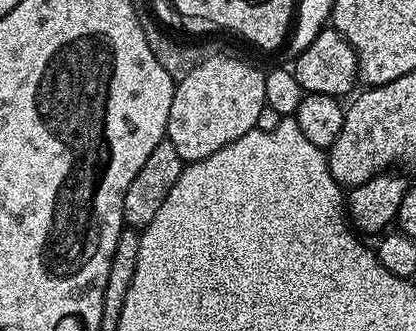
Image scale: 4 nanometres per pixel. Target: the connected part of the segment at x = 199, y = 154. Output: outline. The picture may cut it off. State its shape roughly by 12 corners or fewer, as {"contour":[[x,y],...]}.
{"contour":[[210,56],[176,82],[166,140],[186,164],[256,129],[263,69]]}

